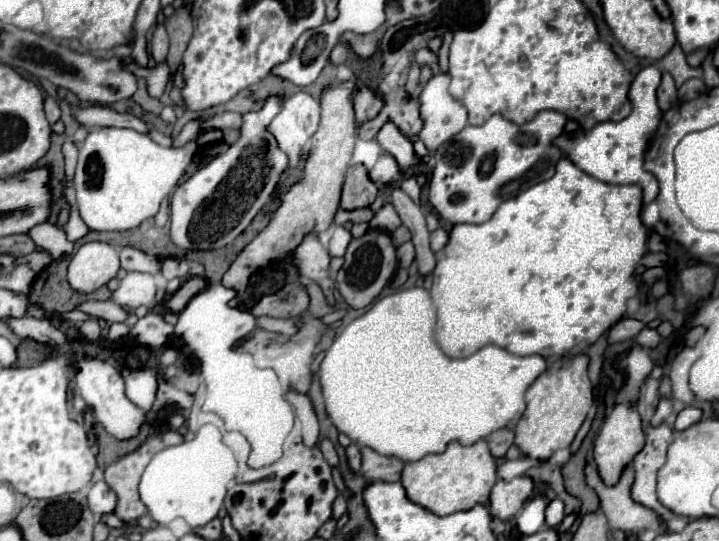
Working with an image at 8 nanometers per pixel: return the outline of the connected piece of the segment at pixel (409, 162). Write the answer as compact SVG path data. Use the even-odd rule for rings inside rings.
M392 122L382 126L382 130L378 132L378 142L386 152L390 152L398 160L402 168L410 168L420 162L420 158L412 152L412 142Z

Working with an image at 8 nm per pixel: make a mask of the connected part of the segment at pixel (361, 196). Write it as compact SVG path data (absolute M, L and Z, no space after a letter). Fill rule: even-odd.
M362 164L350 166L346 174L346 182L342 188L342 208L358 210L368 208L378 194L378 186L368 178L368 170Z

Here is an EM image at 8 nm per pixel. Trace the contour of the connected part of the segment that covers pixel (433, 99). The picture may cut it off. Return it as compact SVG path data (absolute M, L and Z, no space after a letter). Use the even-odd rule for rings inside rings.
M436 72L422 86L418 96L422 118L422 130L418 138L424 142L428 152L434 152L440 144L458 134L468 124L466 106L450 96L448 84L450 74Z

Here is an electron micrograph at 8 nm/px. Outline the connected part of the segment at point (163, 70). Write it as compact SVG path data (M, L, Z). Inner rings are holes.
M126 58L126 66L136 76L144 76L148 80L148 92L150 92L150 96L154 96L154 98L162 96L162 92L166 88L166 82L170 78L170 70L168 70L166 62L164 64L158 64L156 68L140 68L138 64L134 64L132 58Z

